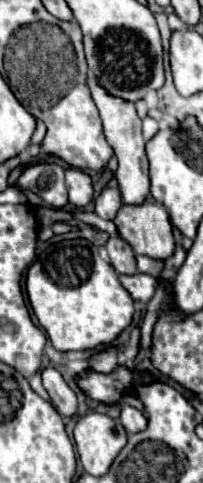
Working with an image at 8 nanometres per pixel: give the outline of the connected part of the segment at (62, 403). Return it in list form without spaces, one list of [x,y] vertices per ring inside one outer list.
[[[45,367],[43,369],[43,387],[47,389],[53,405],[57,407],[57,411],[61,415],[73,417],[77,413],[77,397],[73,393],[73,389],[63,381],[59,371],[55,371],[53,367]]]

